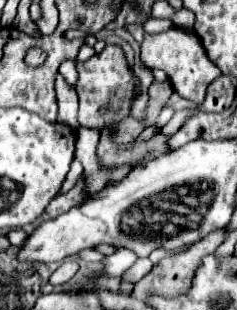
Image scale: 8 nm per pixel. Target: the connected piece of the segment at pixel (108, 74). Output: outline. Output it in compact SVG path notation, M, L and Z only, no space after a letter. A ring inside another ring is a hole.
M106 44L106 48L100 54L94 54L86 62L76 62L78 70L78 82L76 82L76 94L80 98L80 110L78 110L78 124L84 128L96 128L104 130L108 126L118 124L122 118L130 114L130 108L134 100L140 96L140 82L132 74L124 50L114 44ZM102 106L110 106L110 112L100 114Z

